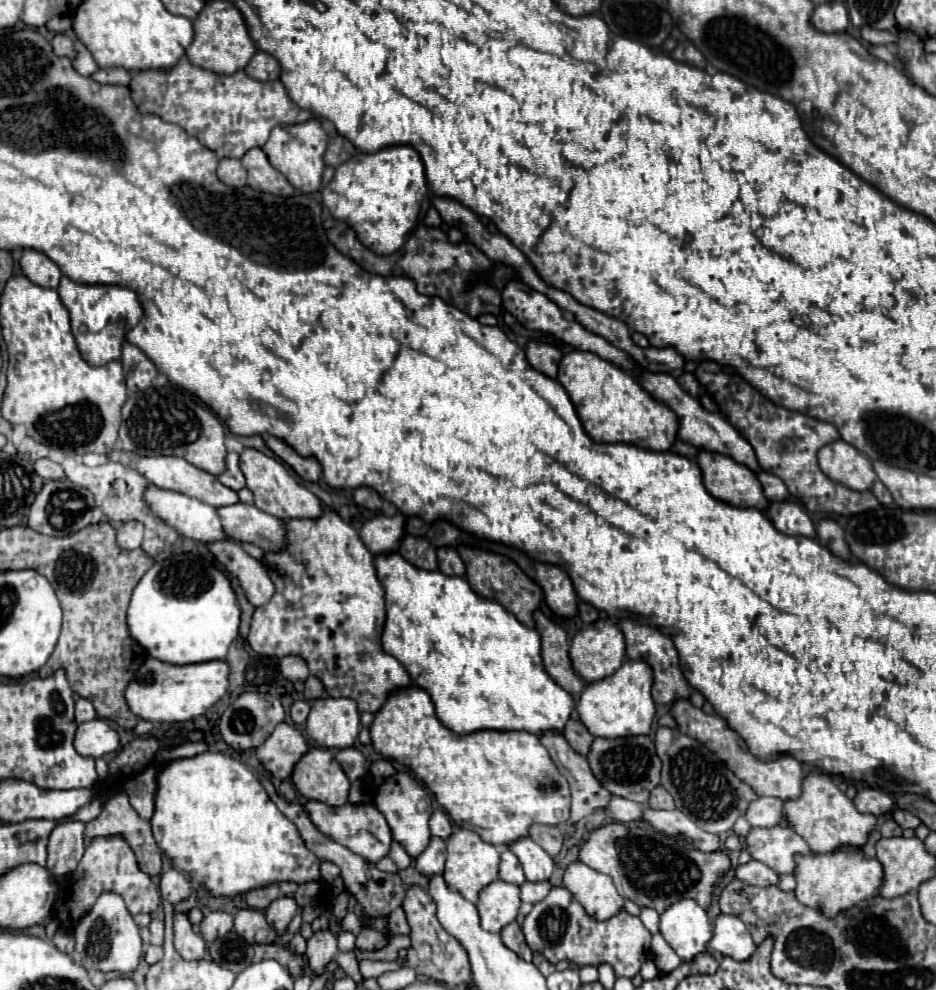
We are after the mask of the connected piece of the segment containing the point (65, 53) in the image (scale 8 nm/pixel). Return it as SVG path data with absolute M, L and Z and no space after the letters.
M59 33L59 35L55 35L55 37L51 39L51 47L53 47L55 55L59 55L59 57L69 57L69 59L75 57L73 39L67 37L67 35L63 35L63 33Z

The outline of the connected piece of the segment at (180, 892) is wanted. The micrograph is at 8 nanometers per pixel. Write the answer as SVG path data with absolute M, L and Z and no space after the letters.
M169 869L161 875L161 895L163 899L167 899L169 903L179 903L183 899L189 897L191 893L191 881L185 873L177 871L177 869Z

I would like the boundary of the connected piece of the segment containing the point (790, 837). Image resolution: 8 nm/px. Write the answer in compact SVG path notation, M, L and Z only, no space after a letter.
M789 827L751 829L747 835L747 851L755 861L769 865L779 875L795 873L795 855L813 855L807 841Z

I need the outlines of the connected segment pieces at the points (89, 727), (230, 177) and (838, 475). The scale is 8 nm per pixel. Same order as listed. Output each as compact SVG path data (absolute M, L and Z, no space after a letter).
M95 717L77 727L75 749L81 755L91 755L95 759L103 757L119 749L119 733L111 729L103 719Z
M221 159L217 167L217 177L229 187L245 187L247 171L239 159Z
M835 441L825 445L819 451L817 459L821 471L831 481L843 483L847 489L867 491L873 487L877 479L871 461L845 441Z

